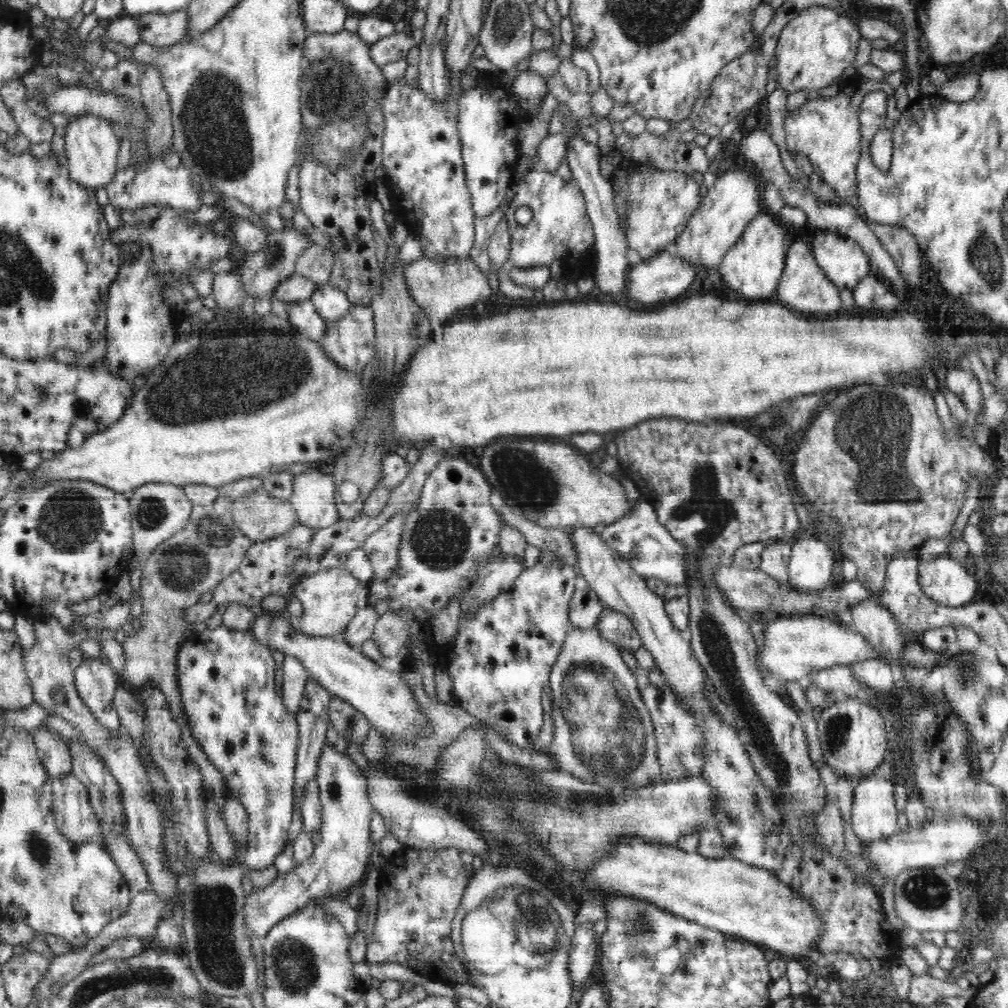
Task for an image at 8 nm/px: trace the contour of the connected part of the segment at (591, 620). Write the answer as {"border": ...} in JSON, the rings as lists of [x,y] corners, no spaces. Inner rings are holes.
{"border":[[[590,588],[575,590],[569,611],[572,628],[587,629],[597,626],[605,609],[599,596]]]}

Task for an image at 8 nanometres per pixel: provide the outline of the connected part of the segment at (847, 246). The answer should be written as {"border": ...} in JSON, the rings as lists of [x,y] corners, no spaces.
{"border":[[[828,229],[813,230],[814,242],[812,242],[812,252],[819,267],[826,273],[828,280],[836,284],[840,290],[853,289],[860,279],[869,274],[871,262],[863,249],[854,241],[843,238],[838,234],[833,234]]]}

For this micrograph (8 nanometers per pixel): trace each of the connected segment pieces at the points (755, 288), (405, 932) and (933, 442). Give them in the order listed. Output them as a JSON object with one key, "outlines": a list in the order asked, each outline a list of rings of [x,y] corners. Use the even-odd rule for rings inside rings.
{"outlines":[[[[762,209],[744,229],[730,251],[726,252],[718,269],[724,287],[740,294],[744,301],[768,298],[776,292],[786,260],[786,230],[776,215]]],[[[402,845],[397,852],[404,856],[404,864],[392,864],[384,867],[378,880],[378,902],[376,904],[376,921],[374,931],[367,944],[366,960],[370,964],[383,966],[385,962],[399,962],[412,968],[416,974],[424,975],[430,980],[438,980],[453,987],[456,982],[468,982],[467,966],[456,956],[451,939],[451,927],[455,912],[460,906],[462,895],[470,881],[469,868],[464,867],[460,859],[461,850],[456,847],[441,849],[416,849],[412,845]]],[[[868,381],[868,384],[862,384],[862,386],[854,386],[850,390],[844,390],[838,394],[836,400],[832,400],[816,418],[814,422],[810,422],[812,426],[806,426],[803,431],[802,444],[796,452],[796,462],[794,462],[794,476],[799,484],[799,493],[801,494],[801,500],[803,500],[807,506],[811,504],[816,506],[820,512],[829,514],[832,518],[843,526],[841,529],[841,552],[844,556],[853,560],[857,566],[858,579],[867,585],[874,592],[880,591],[885,584],[885,573],[887,564],[894,555],[897,555],[900,551],[907,551],[910,549],[920,548],[924,542],[932,537],[949,537],[949,532],[952,530],[952,524],[966,500],[966,492],[970,488],[970,478],[972,476],[990,476],[994,474],[998,469],[995,464],[995,458],[992,452],[986,452],[970,437],[962,435],[960,436],[948,436],[944,431],[944,425],[940,421],[940,417],[937,413],[937,406],[935,405],[935,398],[924,386],[916,386],[916,384],[898,384],[898,382],[886,382],[884,386],[880,384],[874,384],[872,381]],[[854,460],[860,460],[856,462],[858,468],[860,468],[860,476],[852,476],[852,462]]]]}

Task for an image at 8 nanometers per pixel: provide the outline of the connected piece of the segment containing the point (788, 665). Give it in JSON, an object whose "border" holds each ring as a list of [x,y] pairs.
{"border":[[[813,614],[813,615],[808,615],[808,616],[804,616],[804,617],[800,617],[800,618],[796,618],[796,617],[776,618],[776,620],[767,620],[767,621],[764,620],[762,616],[759,616],[759,617],[762,620],[763,626],[764,626],[764,630],[762,631],[762,634],[764,634],[764,644],[762,644],[762,648],[760,648],[760,654],[758,654],[758,661],[760,662],[764,672],[775,675],[780,681],[782,681],[782,684],[784,682],[791,681],[791,680],[795,680],[795,681],[798,679],[800,680],[801,678],[803,678],[803,676],[808,675],[809,673],[814,673],[815,671],[819,671],[819,670],[822,670],[822,669],[825,669],[825,668],[828,668],[828,667],[831,667],[834,665],[850,665],[851,666],[851,664],[860,664],[862,662],[862,660],[870,660],[870,658],[878,658],[879,660],[885,660],[885,662],[887,662],[887,664],[888,664],[888,661],[886,661],[886,659],[884,659],[884,657],[882,657],[882,655],[880,655],[880,652],[882,652],[882,651],[876,651],[876,649],[872,649],[872,647],[870,647],[870,643],[868,643],[868,641],[866,641],[866,639],[864,639],[864,636],[861,636],[861,634],[859,632],[856,632],[852,628],[849,628],[840,622],[839,623],[832,622],[832,620],[829,620],[825,615],[821,616],[821,617],[817,617],[815,614]]]}

